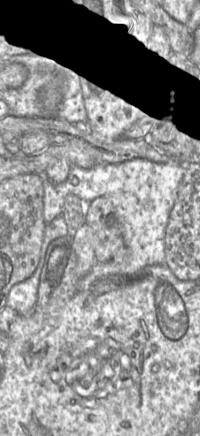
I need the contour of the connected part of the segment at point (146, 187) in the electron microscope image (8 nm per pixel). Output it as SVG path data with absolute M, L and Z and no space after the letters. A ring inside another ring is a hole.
M134 158L115 164L96 164L88 169L71 166L67 179L60 184L53 184L45 175L40 175L43 185L43 218L46 224L61 215L68 194L74 194L88 202L97 197L107 197L116 211L126 246L125 258L122 261L94 264L78 282L76 292L85 291L96 281L108 276L131 275L149 265L165 264L165 230L183 171L184 166L180 164ZM72 178L77 178L77 184L72 184Z

